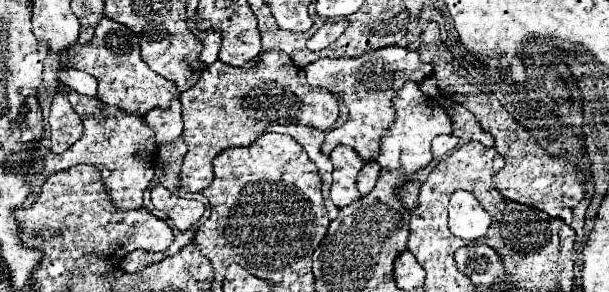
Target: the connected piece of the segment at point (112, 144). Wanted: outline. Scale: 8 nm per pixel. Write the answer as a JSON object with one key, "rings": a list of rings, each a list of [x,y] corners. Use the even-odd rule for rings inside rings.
{"rings":[[[67,89],[67,95],[69,95],[73,109],[83,119],[85,133],[64,153],[59,155],[43,153],[43,155],[36,156],[35,163],[41,167],[37,169],[34,165],[30,167],[30,171],[34,171],[37,177],[47,179],[49,175],[65,171],[79,163],[95,165],[101,171],[101,179],[105,183],[105,189],[115,209],[121,209],[121,211],[139,209],[143,201],[143,193],[147,191],[153,179],[153,161],[155,161],[153,157],[155,147],[151,147],[151,127],[147,127],[145,117],[119,111],[119,107],[107,107],[105,103],[99,103],[97,97],[87,97],[73,89]],[[139,147],[147,147],[147,151],[139,151]]]}

